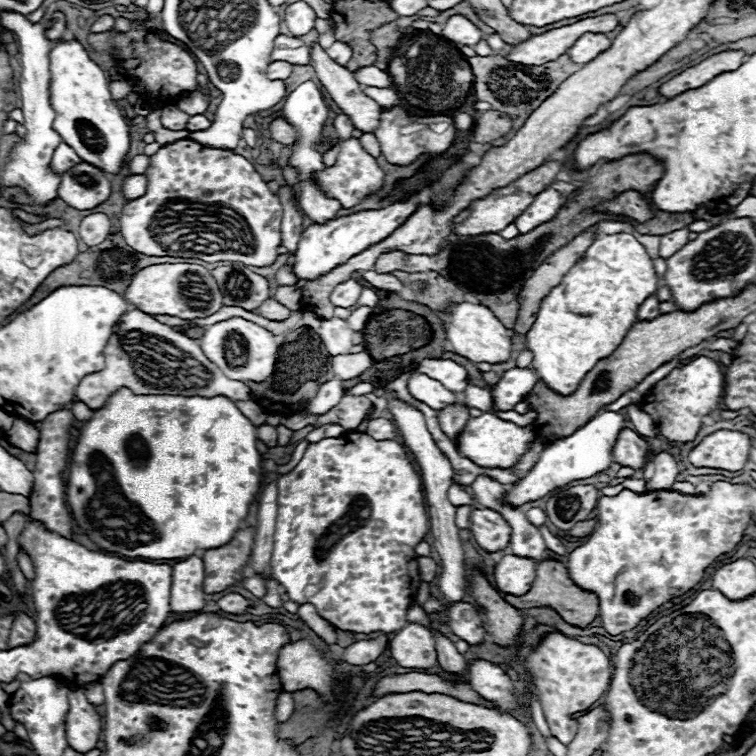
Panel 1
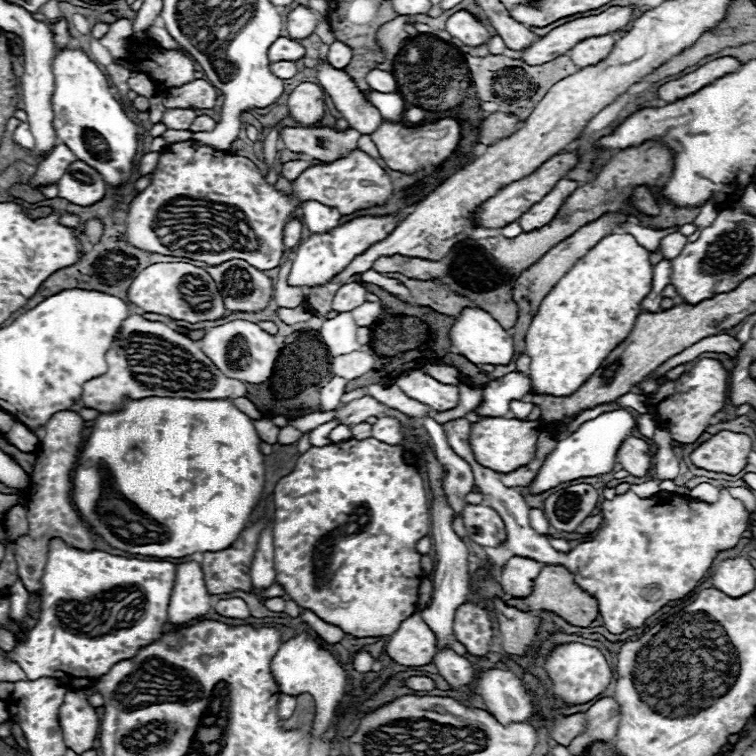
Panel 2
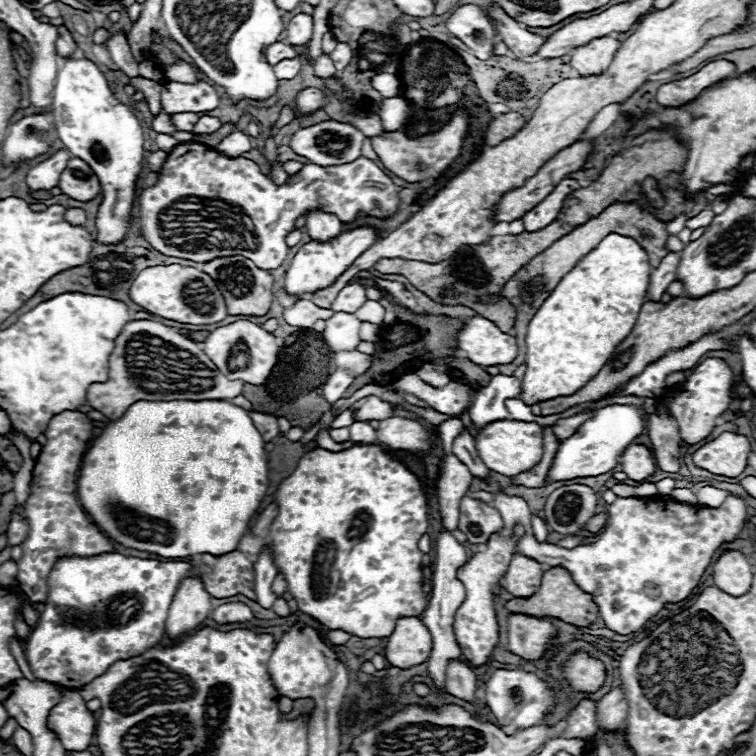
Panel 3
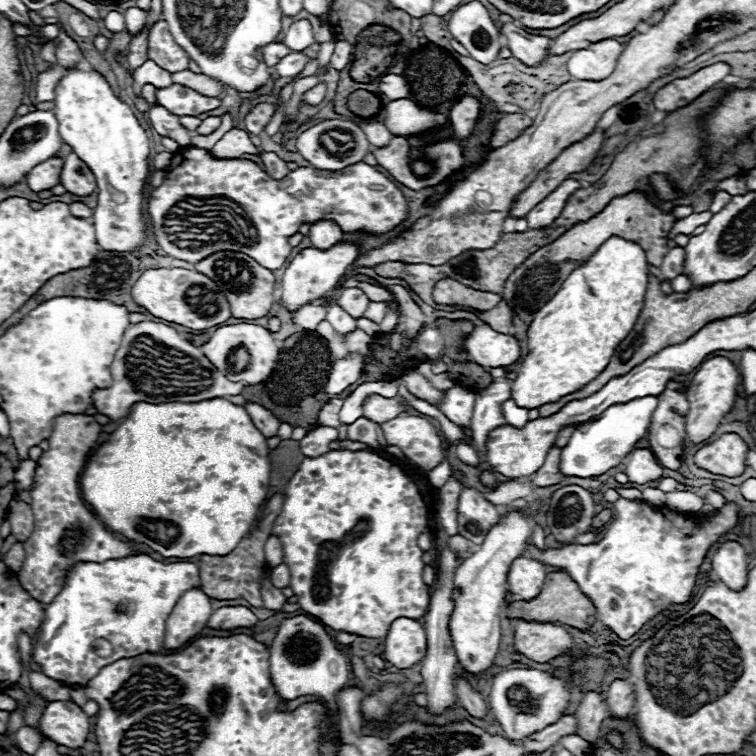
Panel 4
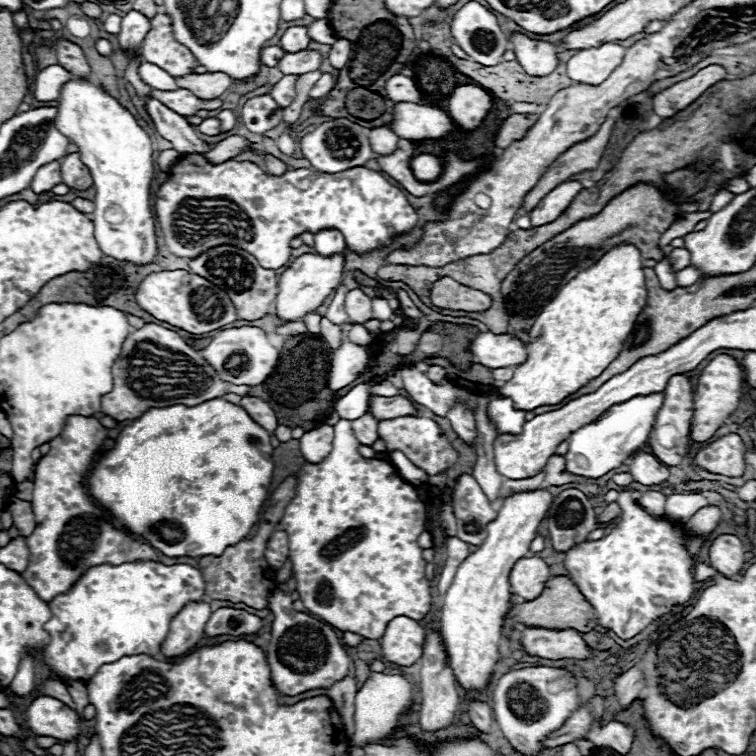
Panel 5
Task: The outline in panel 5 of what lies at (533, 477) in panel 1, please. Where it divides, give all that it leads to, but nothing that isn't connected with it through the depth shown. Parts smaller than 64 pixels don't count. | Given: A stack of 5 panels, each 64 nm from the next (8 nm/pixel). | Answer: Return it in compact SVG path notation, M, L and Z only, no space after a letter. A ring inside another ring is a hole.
M664 392L634 396L626 402L610 406L602 416L598 416L598 420L584 424L576 432L572 432L568 438L570 448L568 454L564 456L566 470L588 478L600 478L608 470L618 468L626 458L636 454L648 442L650 430L654 426L658 408L662 408L662 402L664 402Z

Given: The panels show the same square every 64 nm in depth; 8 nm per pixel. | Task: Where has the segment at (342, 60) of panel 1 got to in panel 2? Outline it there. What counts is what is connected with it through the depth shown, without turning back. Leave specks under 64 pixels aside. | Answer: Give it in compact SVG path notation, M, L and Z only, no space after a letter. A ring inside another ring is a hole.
M334 42L332 46L330 46L330 52L328 52L328 60L330 60L330 64L334 66L334 68L346 68L348 66L348 62L350 62L350 58L352 58L352 50L346 46L346 44L342 44L342 42Z

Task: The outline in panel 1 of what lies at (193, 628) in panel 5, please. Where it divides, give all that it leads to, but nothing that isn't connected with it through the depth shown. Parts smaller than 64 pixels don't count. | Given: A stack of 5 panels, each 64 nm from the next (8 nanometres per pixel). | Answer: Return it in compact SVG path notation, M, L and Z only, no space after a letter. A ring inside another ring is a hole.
M190 556L172 568L172 596L170 610L176 616L190 616L206 606L204 584L204 562L202 558Z

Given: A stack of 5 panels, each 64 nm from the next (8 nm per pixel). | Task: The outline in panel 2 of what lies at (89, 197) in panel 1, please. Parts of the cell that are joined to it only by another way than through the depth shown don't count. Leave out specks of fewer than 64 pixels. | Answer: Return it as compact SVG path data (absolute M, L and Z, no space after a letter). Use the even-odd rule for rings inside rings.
M82 160L70 164L70 168L58 180L58 196L66 198L72 204L90 206L100 198L104 198L104 194L106 194L106 182L94 168L90 168Z

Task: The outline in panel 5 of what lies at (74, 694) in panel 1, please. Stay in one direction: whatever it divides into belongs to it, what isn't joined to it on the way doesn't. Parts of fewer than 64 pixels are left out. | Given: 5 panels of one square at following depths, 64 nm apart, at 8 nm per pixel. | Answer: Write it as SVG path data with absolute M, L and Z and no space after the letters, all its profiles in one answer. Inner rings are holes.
M38 696L26 710L26 722L38 736L54 736L62 742L76 738L80 732L78 714L50 696Z

